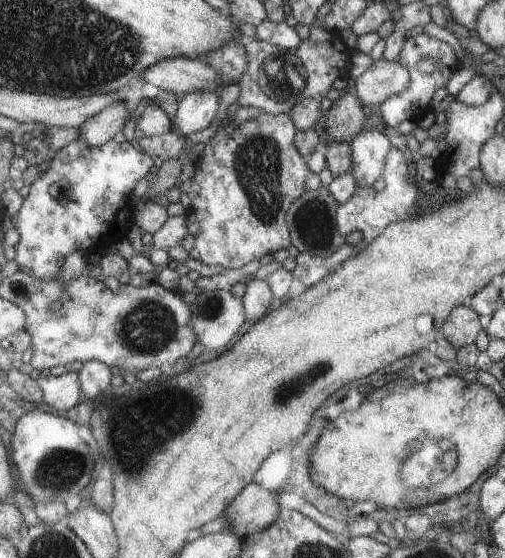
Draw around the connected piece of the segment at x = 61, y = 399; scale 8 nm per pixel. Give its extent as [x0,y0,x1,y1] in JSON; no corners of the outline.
[38,370,84,413]

